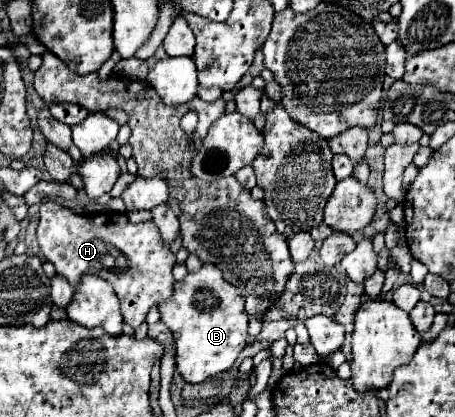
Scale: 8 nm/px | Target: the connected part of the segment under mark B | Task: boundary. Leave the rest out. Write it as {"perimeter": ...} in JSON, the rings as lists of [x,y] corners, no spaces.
{"perimeter":[[[204,264],[196,274],[188,274],[184,280],[174,284],[174,298],[160,304],[160,322],[166,324],[174,334],[176,368],[182,378],[192,384],[204,382],[230,370],[248,338],[248,316],[244,314],[244,300],[240,298],[240,292],[230,282],[226,282],[222,272],[212,264]]]}

